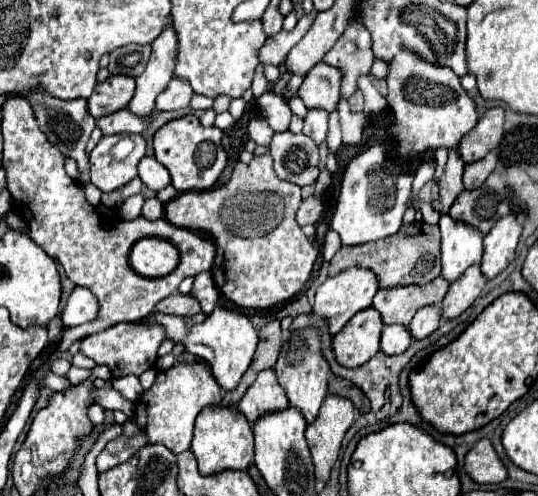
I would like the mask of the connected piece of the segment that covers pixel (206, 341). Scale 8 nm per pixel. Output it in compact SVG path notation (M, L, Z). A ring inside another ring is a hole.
M216 308L204 322L192 324L192 326L188 326L184 318L164 316L158 312L138 320L136 324L162 326L168 340L172 340L174 344L182 344L186 348L186 352L190 352L190 354L194 354L210 364L212 374L218 380L222 390L234 390L234 386L240 384L240 378L248 370L248 366L254 358L254 352L256 352L256 344L258 344L258 332L252 326L252 322L246 316L232 312L232 310L224 310L224 308Z

